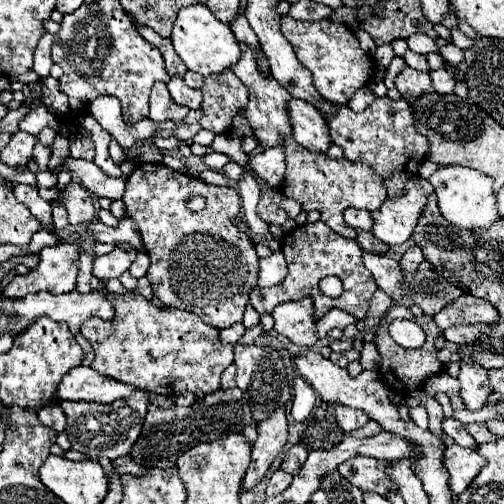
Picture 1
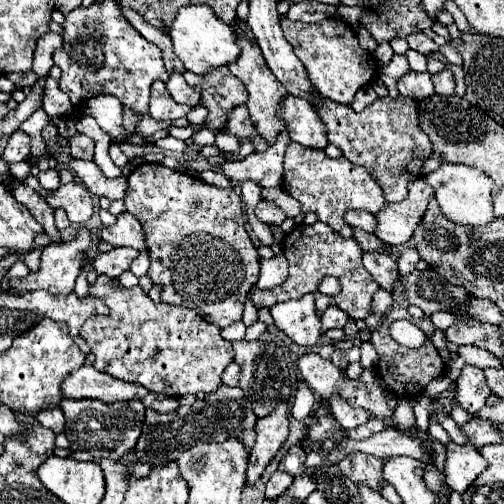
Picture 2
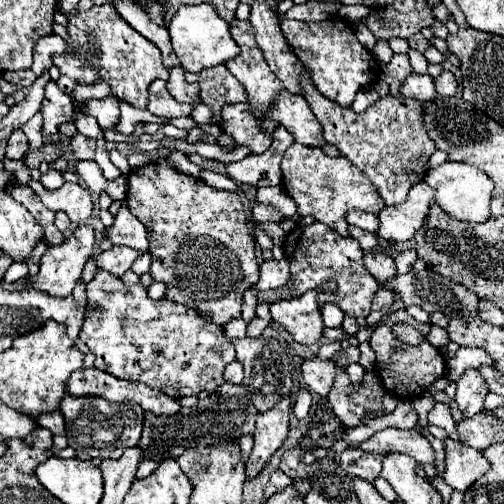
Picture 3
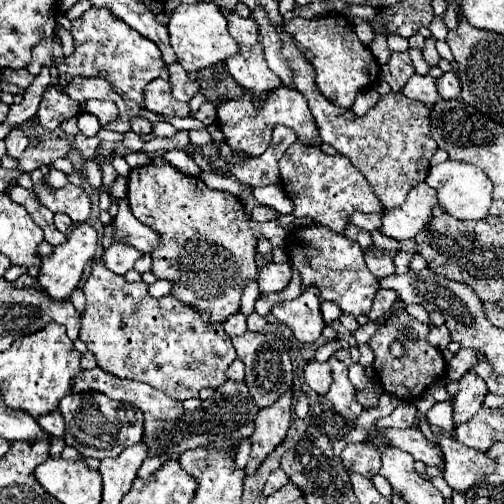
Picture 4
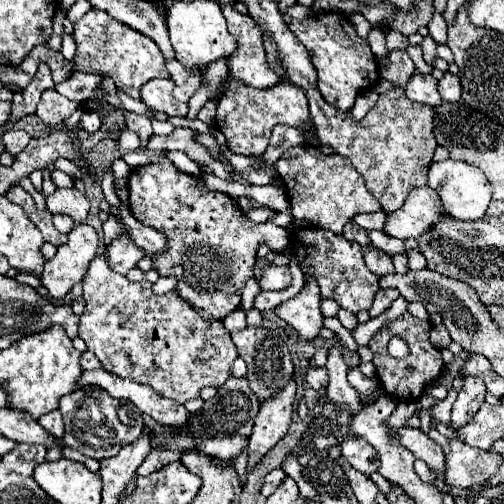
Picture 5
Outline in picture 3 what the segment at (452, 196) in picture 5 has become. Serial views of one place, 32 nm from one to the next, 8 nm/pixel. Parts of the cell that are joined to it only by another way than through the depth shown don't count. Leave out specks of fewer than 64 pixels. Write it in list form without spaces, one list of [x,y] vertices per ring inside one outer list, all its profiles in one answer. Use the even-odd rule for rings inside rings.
[[[444,162],[438,168],[428,170],[424,180],[428,186],[436,190],[436,202],[448,216],[460,222],[486,222],[490,218],[490,200],[494,182],[480,168],[462,162]]]

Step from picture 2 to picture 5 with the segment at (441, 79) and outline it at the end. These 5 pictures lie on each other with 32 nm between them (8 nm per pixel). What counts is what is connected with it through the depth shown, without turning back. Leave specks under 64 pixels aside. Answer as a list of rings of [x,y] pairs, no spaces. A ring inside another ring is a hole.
[[[446,72],[446,76],[438,82],[438,92],[440,92],[440,96],[442,96],[446,102],[460,102],[462,88],[460,88],[458,76],[452,76],[452,74]]]

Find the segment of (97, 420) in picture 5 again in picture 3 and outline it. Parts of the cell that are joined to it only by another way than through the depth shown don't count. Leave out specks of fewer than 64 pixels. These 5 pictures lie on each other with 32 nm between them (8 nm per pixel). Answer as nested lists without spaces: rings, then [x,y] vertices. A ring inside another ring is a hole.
[[[64,396],[60,412],[66,420],[68,446],[90,458],[120,458],[124,448],[136,446],[140,440],[144,410],[134,402],[110,402],[102,396]]]

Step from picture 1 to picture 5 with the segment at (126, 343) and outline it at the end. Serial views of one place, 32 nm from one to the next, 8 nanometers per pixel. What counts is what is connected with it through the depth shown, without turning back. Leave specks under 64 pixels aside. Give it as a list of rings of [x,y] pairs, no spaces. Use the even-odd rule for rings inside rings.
[[[106,252],[98,254],[90,262],[82,284],[86,310],[80,316],[78,336],[86,342],[88,350],[96,354],[104,370],[120,378],[130,378],[138,384],[148,384],[150,388],[178,404],[186,404],[188,400],[198,398],[204,386],[222,386],[228,380],[232,364],[238,358],[236,346],[232,344],[228,330],[220,320],[200,318],[198,312],[178,296],[178,292],[172,290],[168,294],[156,296],[148,280],[130,282],[124,274],[116,274],[108,268]]]

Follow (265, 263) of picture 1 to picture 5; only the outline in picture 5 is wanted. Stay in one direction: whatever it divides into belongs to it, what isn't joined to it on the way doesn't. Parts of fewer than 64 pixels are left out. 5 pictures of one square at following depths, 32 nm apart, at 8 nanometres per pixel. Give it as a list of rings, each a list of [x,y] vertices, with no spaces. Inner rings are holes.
[[[268,264],[262,270],[262,278],[260,278],[260,288],[262,290],[284,290],[292,284],[292,276],[288,266],[274,266]]]

